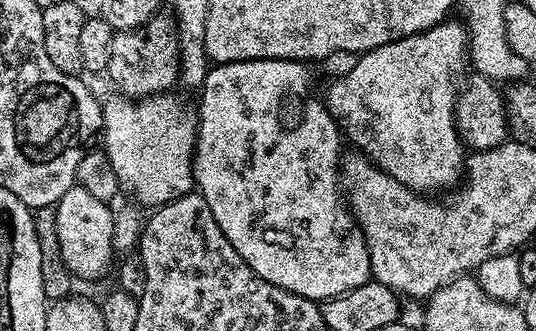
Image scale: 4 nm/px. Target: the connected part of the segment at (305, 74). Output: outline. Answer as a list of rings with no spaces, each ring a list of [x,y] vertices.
[[[263,58],[262,60],[242,60],[241,62],[222,62],[213,65],[204,77],[204,82],[198,88],[200,94],[200,111],[195,111],[196,123],[196,153],[192,155],[192,176],[195,189],[210,204],[210,212],[214,212],[214,220],[218,220],[218,228],[234,244],[238,256],[251,268],[262,280],[274,284],[283,290],[294,292],[303,298],[313,300],[327,300],[337,298],[362,284],[366,284],[372,278],[370,268],[370,252],[364,239],[360,226],[356,223],[356,217],[345,199],[342,190],[336,185],[341,185],[342,157],[340,158],[340,142],[342,143],[342,131],[337,126],[332,113],[327,105],[316,98],[311,98],[308,93],[312,90],[312,74],[303,62],[292,62],[288,58]]]

